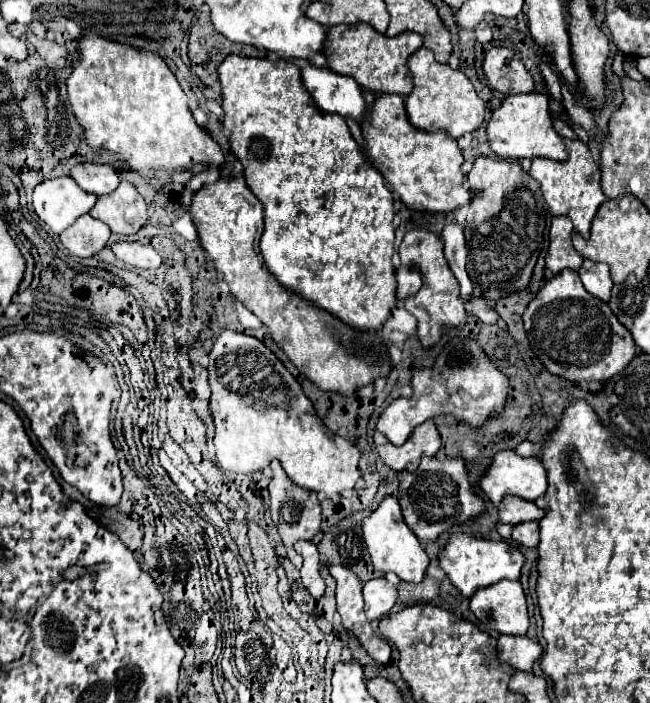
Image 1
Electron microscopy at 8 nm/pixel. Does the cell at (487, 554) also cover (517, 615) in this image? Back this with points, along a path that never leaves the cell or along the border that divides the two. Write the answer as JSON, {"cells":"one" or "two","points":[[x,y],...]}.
{"cells":"two","points":[[469,599],[472,597],[472,594],[475,594],[476,590],[479,590],[484,586],[495,584],[496,582],[499,582],[503,579],[519,580]]}

